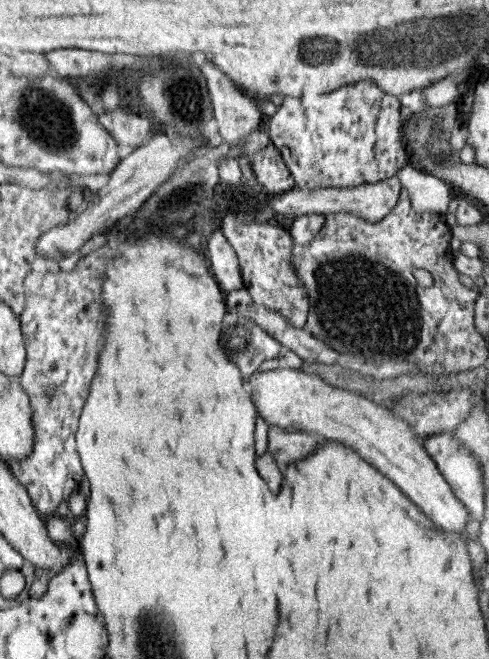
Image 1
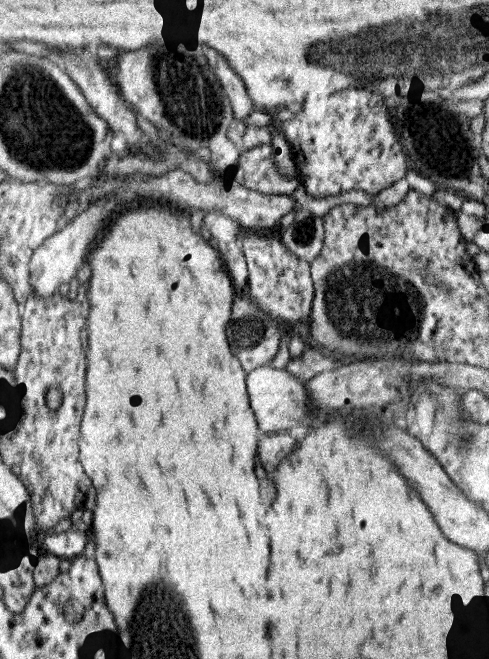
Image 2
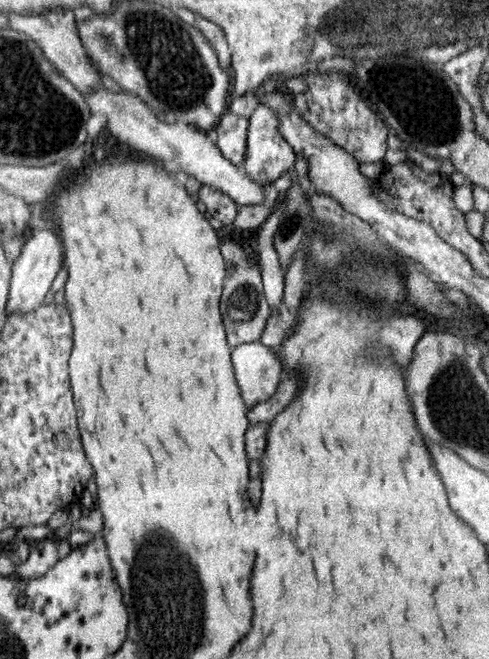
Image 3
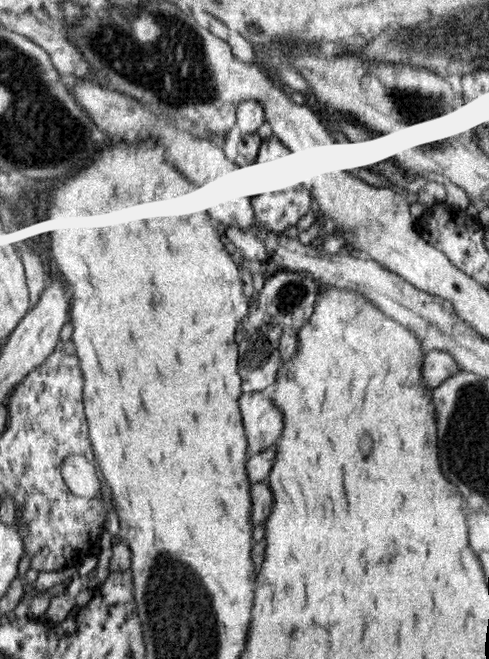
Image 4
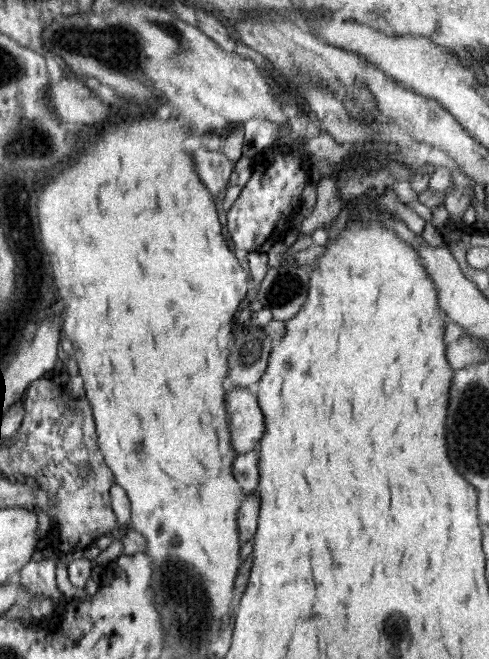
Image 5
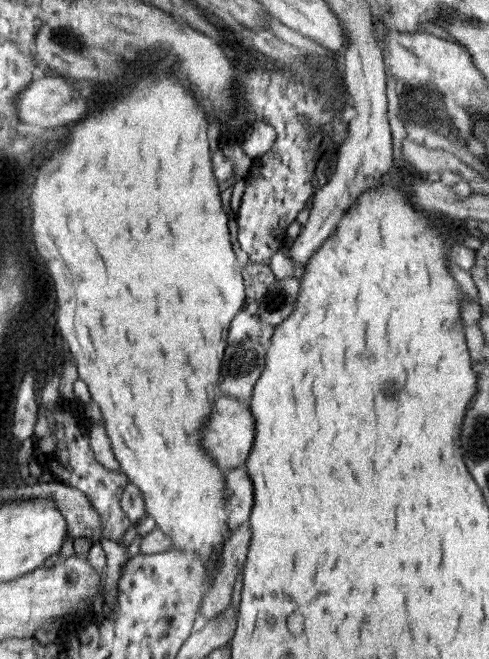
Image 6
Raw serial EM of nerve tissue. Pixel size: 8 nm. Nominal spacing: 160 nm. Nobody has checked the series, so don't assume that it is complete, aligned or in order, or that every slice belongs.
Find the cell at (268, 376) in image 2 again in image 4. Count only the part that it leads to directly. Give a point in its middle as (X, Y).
(263, 422)

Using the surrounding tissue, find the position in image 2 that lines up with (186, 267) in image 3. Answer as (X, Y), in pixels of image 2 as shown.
(199, 292)

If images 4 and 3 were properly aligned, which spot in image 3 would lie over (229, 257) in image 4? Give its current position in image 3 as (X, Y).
(211, 219)

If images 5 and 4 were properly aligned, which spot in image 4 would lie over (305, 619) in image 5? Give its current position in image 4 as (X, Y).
(308, 630)

